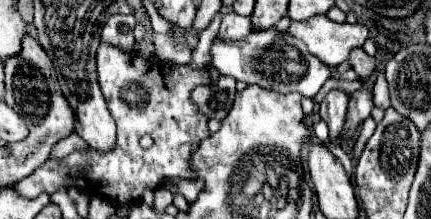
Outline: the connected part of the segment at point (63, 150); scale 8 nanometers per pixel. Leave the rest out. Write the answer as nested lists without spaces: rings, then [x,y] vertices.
[[[73,132],[71,136],[59,140],[59,142],[53,146],[51,156],[55,156],[55,158],[65,158],[65,156],[69,156],[69,154],[75,152],[75,150],[87,150],[87,148],[89,148],[89,146],[85,144],[85,140]]]

